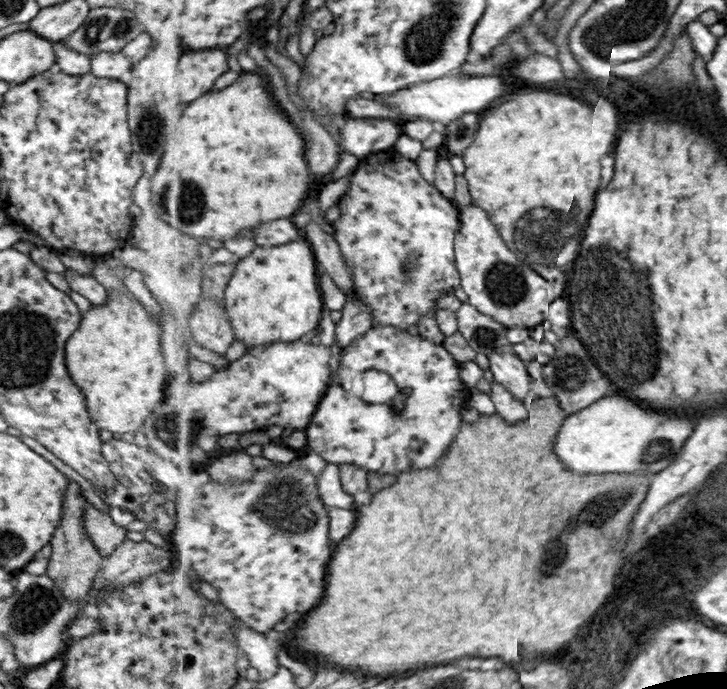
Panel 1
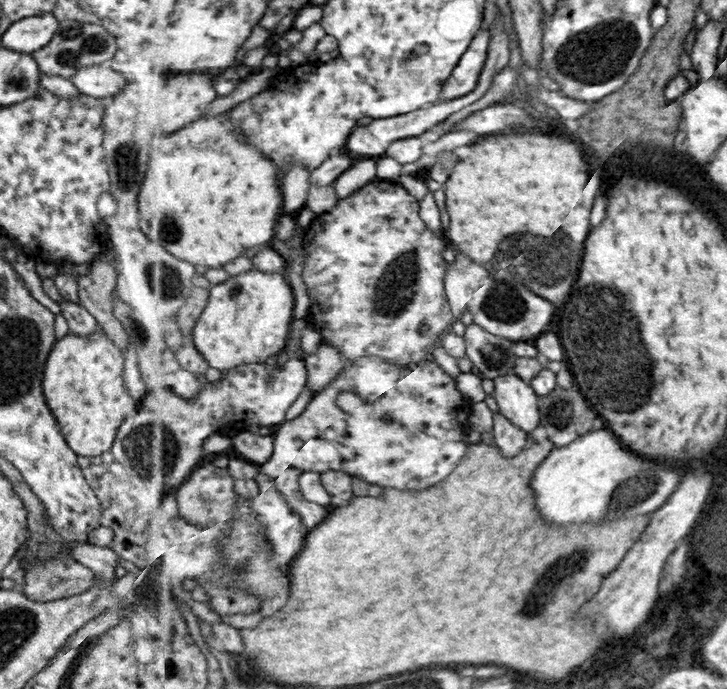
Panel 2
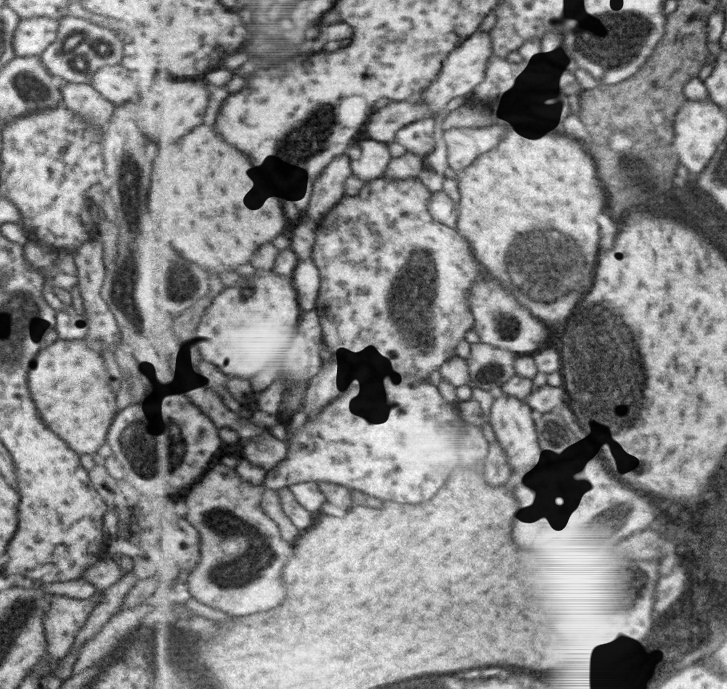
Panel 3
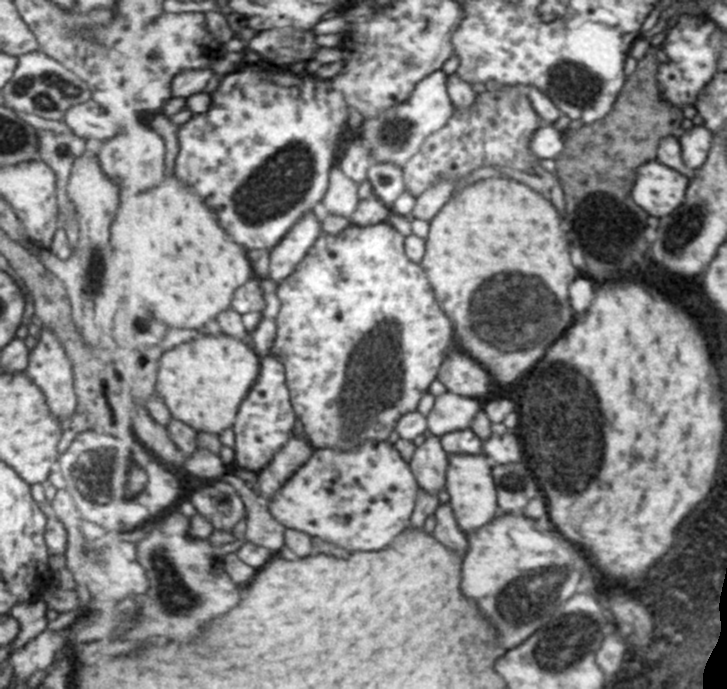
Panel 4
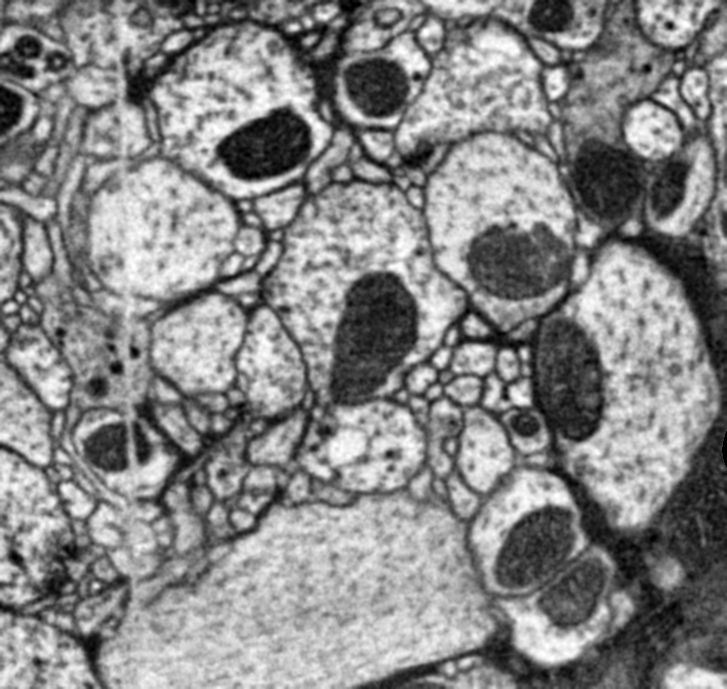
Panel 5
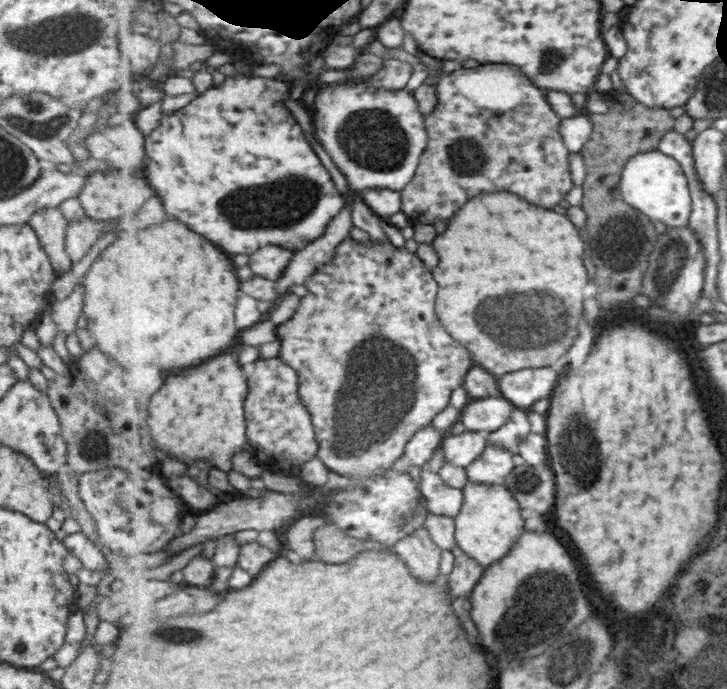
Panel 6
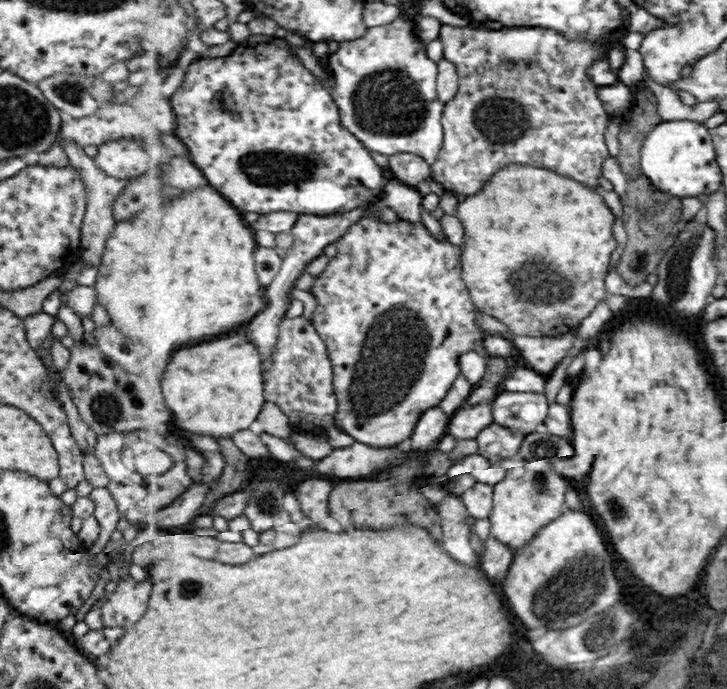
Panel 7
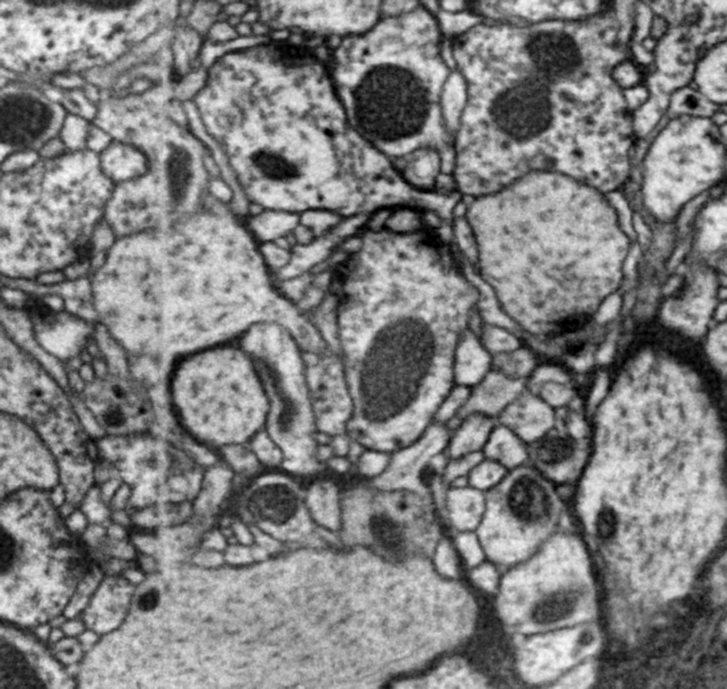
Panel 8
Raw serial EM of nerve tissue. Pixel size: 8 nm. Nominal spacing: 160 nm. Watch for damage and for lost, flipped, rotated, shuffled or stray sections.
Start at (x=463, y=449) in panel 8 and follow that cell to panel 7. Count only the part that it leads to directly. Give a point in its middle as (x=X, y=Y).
(x=466, y=423)

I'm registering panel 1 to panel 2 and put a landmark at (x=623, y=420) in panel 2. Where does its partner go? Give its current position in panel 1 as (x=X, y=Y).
(x=633, y=397)

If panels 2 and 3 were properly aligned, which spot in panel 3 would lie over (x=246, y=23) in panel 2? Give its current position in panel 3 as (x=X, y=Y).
(x=245, y=19)

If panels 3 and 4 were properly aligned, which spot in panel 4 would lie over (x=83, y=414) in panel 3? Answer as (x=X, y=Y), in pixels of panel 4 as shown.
(x=42, y=435)

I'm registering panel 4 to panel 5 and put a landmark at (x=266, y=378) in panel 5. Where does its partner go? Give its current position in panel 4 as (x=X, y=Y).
(x=266, y=434)

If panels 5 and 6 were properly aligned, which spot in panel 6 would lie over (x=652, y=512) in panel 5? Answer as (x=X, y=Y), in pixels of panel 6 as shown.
(x=657, y=565)

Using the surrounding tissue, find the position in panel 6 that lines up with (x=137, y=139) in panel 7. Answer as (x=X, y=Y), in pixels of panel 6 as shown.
(x=112, y=184)

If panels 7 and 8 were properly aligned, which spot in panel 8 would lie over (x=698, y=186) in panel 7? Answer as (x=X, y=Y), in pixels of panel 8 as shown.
(x=709, y=185)

